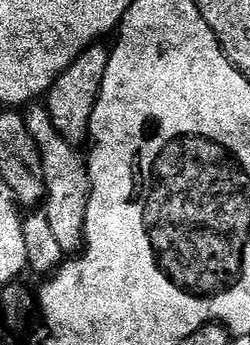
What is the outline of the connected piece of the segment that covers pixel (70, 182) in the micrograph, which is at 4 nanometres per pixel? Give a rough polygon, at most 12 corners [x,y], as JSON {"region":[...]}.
{"region":[[37,101],[23,112],[38,145],[42,209],[66,253],[84,246],[92,182],[85,152]]}

